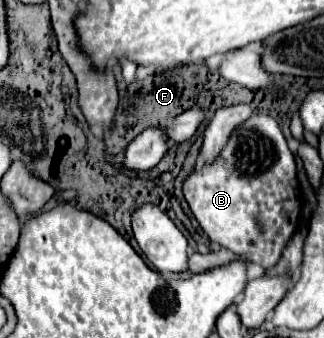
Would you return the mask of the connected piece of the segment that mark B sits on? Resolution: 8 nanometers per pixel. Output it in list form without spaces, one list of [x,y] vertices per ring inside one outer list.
[[[252,114],[250,120],[244,122],[234,132],[232,140],[228,142],[228,146],[224,148],[224,152],[214,164],[204,166],[200,172],[194,170],[186,178],[184,198],[194,218],[198,220],[198,224],[202,226],[202,230],[212,242],[232,250],[234,254],[246,258],[248,262],[252,260],[254,264],[260,264],[264,270],[274,268],[282,258],[288,240],[296,232],[304,206],[302,190],[296,178],[296,162],[276,120],[264,114]]]

